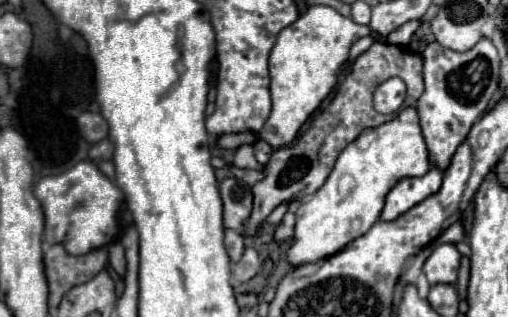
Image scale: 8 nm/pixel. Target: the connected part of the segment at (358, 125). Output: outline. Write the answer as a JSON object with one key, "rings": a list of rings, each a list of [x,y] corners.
{"rings":[[[374,41],[372,47],[368,51],[364,51],[354,61],[350,75],[338,87],[330,105],[312,121],[310,129],[300,137],[300,141],[292,147],[276,149],[266,165],[258,165],[258,169],[260,167],[266,169],[266,177],[252,187],[254,207],[252,207],[252,215],[248,217],[248,221],[242,227],[242,235],[246,235],[246,237],[258,235],[260,225],[272,213],[272,209],[276,205],[280,205],[284,201],[292,201],[292,199],[304,199],[306,195],[316,193],[324,185],[328,175],[332,173],[332,167],[334,167],[338,155],[342,153],[342,149],[348,143],[352,143],[360,135],[362,129],[378,127],[394,117],[394,115],[380,115],[372,105],[372,93],[376,91],[376,87],[392,77],[400,77],[408,87],[406,107],[416,105],[416,99],[420,99],[420,95],[424,91],[422,57],[416,53],[410,53],[404,47]]]}

